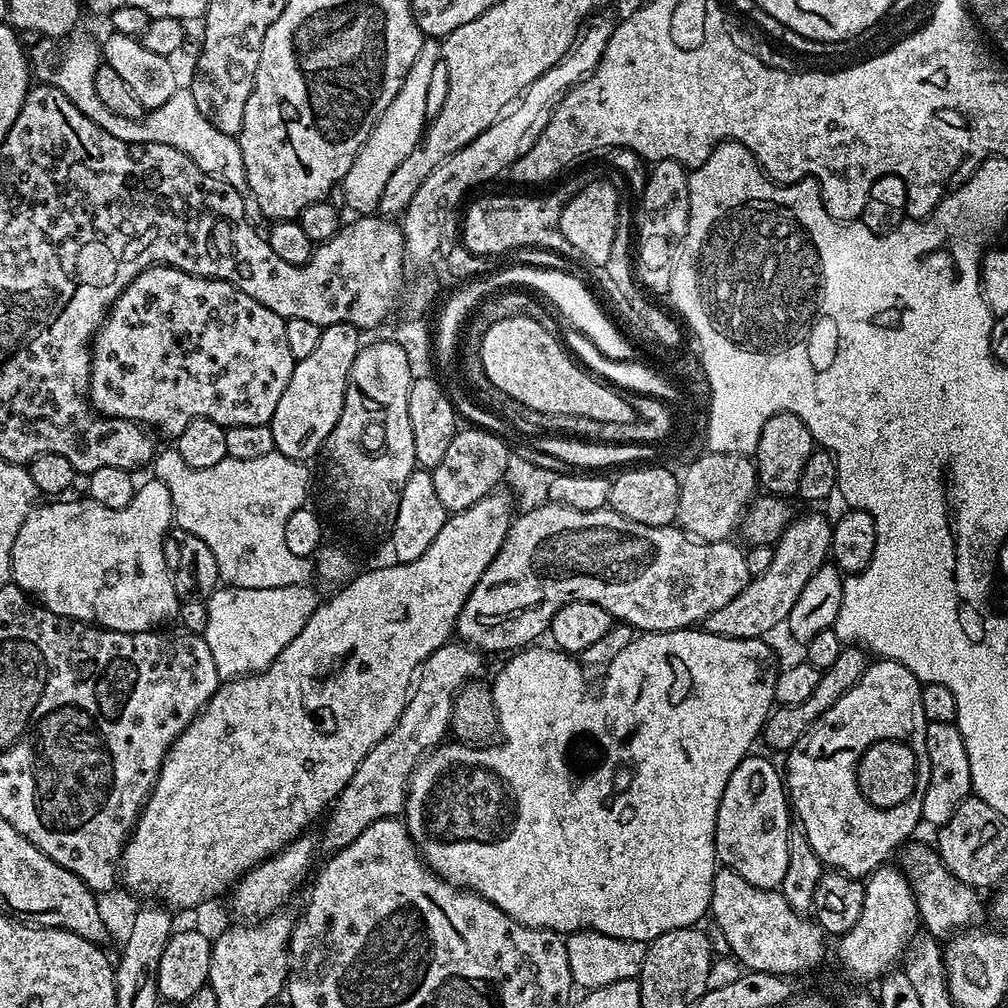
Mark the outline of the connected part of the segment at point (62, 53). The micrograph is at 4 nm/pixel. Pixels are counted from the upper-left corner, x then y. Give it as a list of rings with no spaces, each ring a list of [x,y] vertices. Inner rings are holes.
[[[72,34],[63,41],[59,48],[57,41],[52,38],[37,39],[36,49],[31,49],[30,60],[35,71],[40,72],[46,78],[47,83],[53,88],[62,90],[94,126],[102,126],[106,134],[114,138],[122,138],[122,142],[127,144],[161,144],[162,146],[174,146],[174,150],[182,150],[194,166],[198,166],[206,174],[217,176],[222,182],[234,186],[242,198],[242,206],[246,210],[246,218],[254,225],[260,226],[265,223],[266,218],[262,214],[262,206],[258,206],[258,198],[250,190],[246,182],[246,166],[242,162],[242,150],[240,142],[236,136],[222,134],[214,122],[209,122],[198,110],[198,105],[194,103],[194,94],[187,87],[177,87],[174,94],[170,94],[167,102],[162,102],[162,106],[145,111],[144,117],[140,120],[134,118],[122,118],[122,114],[114,114],[114,110],[109,110],[103,102],[98,99],[98,94],[94,91],[94,71],[90,66],[101,63],[102,48],[88,36],[76,36]]]

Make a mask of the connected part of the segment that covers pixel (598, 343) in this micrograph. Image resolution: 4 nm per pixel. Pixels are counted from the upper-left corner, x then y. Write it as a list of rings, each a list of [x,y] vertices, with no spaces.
[[[511,265],[505,267],[504,270],[508,273],[508,278],[510,278],[510,280],[506,280],[508,290],[515,288],[529,290],[542,297],[552,308],[554,306],[557,312],[574,329],[579,331],[577,332],[579,335],[592,342],[602,355],[612,360],[633,361],[635,359],[636,354],[634,354],[633,346],[608,318],[607,314],[596,302],[593,294],[578,277],[562,270],[536,268],[534,266]]]

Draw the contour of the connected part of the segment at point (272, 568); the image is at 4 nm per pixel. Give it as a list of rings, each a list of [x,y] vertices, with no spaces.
[[[168,446],[165,452],[164,449],[157,451],[154,457],[155,479],[163,482],[166,490],[170,490],[172,518],[175,527],[181,532],[194,534],[194,538],[202,538],[202,542],[206,542],[206,546],[210,546],[210,550],[214,554],[214,562],[218,562],[218,574],[225,585],[233,588],[253,588],[254,590],[270,590],[274,586],[294,586],[295,584],[304,586],[311,581],[308,579],[313,579],[313,561],[309,558],[298,558],[298,554],[290,554],[290,549],[286,547],[286,522],[290,518],[290,514],[294,514],[294,510],[305,507],[307,501],[304,499],[308,496],[308,467],[307,463],[286,458],[278,451],[265,454],[263,458],[230,458],[227,456],[222,462],[205,468],[186,466],[186,462],[182,462],[182,454],[178,454],[175,447],[172,446]]]

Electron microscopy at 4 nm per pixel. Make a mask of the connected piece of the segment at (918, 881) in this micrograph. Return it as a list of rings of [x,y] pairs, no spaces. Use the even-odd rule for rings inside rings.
[[[908,842],[899,849],[898,867],[912,887],[916,896],[916,911],[923,931],[929,936],[948,938],[953,934],[977,923],[980,916],[980,896],[977,889],[963,884],[950,874],[948,867],[940,860],[935,847]]]

